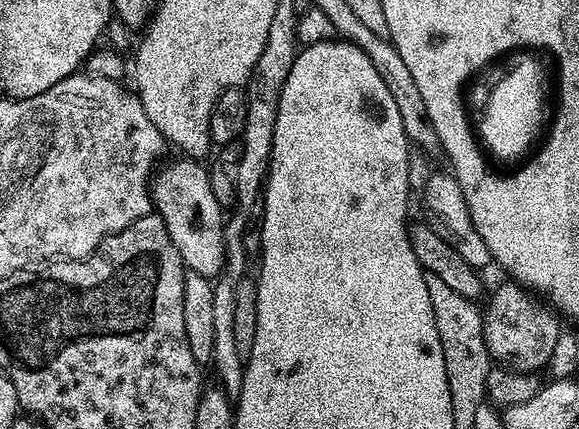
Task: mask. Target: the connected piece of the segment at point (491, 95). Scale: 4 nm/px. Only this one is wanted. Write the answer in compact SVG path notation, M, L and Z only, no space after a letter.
M514 43L512 47L505 45L496 47L493 54L475 65L484 69L480 77L484 79L484 87L482 87L484 93L480 93L480 97L476 99L464 100L463 111L472 109L474 105L484 105L482 111L486 111L486 115L484 115L484 131L469 133L471 145L476 147L480 162L486 161L486 170L489 173L500 177L515 177L521 172L526 160L540 159L552 141L554 117L560 115L562 107L562 81L558 81L560 67L546 53L526 51L520 43Z

